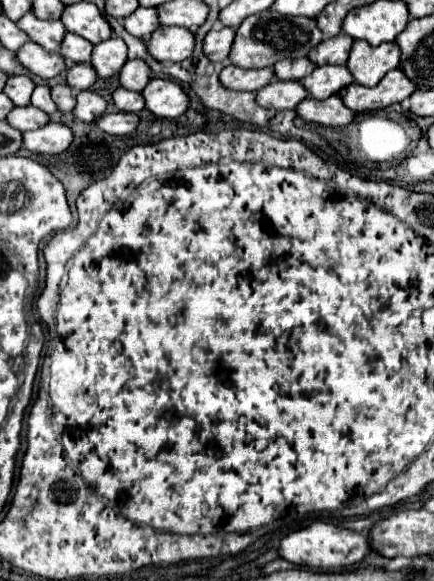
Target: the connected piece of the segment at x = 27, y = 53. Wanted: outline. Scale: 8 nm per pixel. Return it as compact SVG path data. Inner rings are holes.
M26 42L26 44L16 52L16 58L18 58L18 62L20 62L26 70L38 74L40 78L54 78L54 76L58 76L58 74L66 68L64 58L62 58L60 54L56 54L56 52L46 52L46 50L42 50L40 46L36 46L34 42Z

